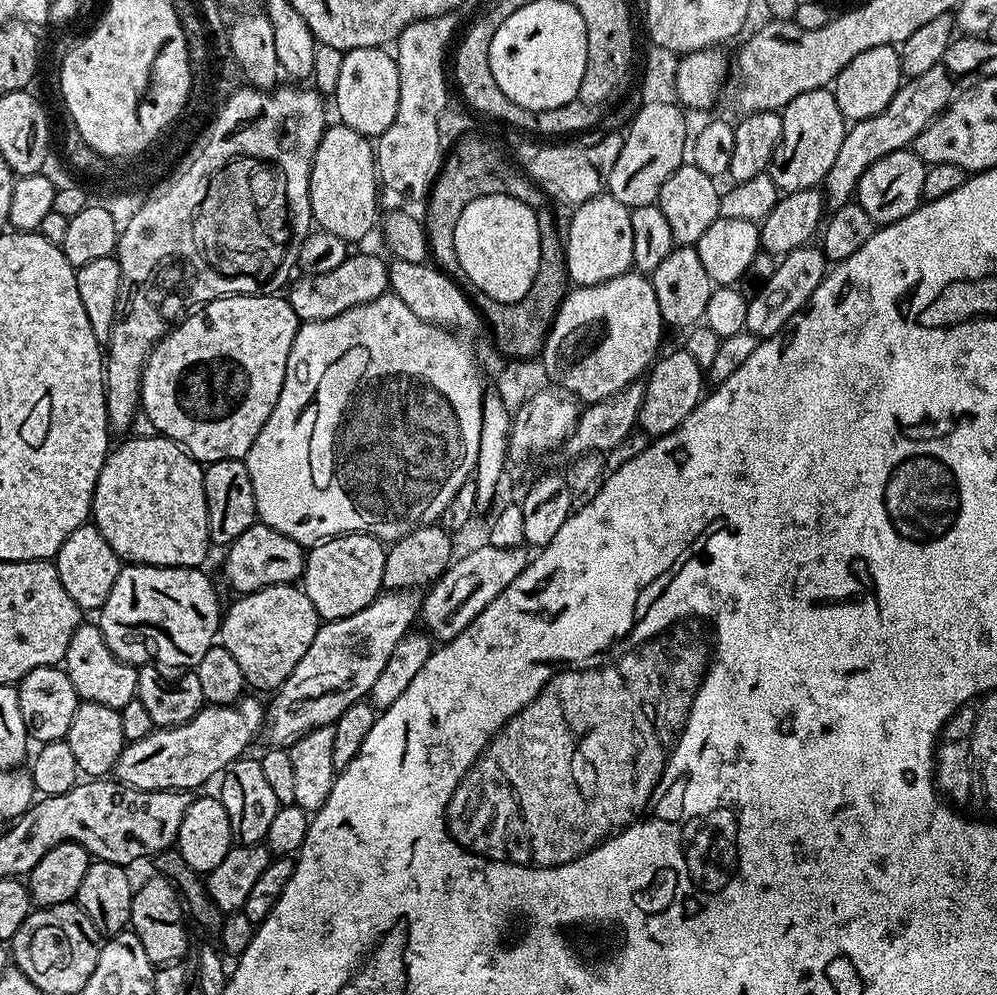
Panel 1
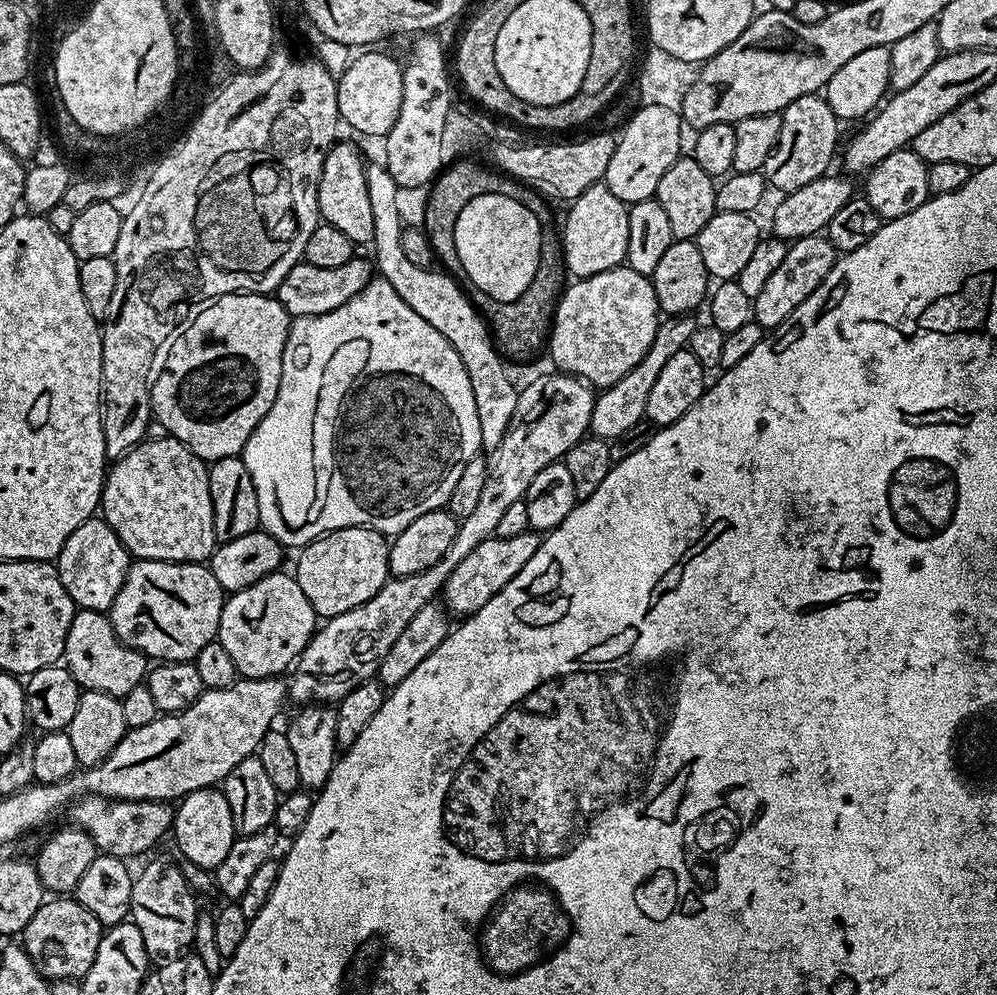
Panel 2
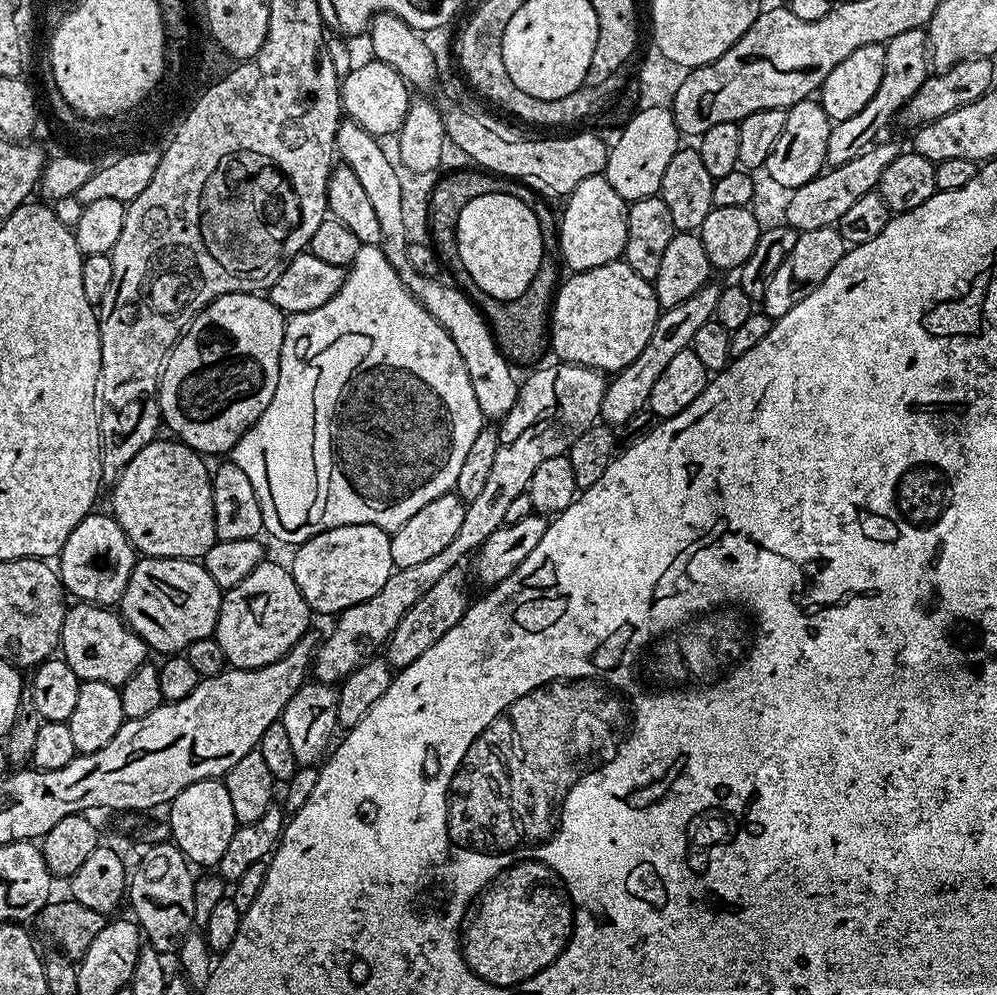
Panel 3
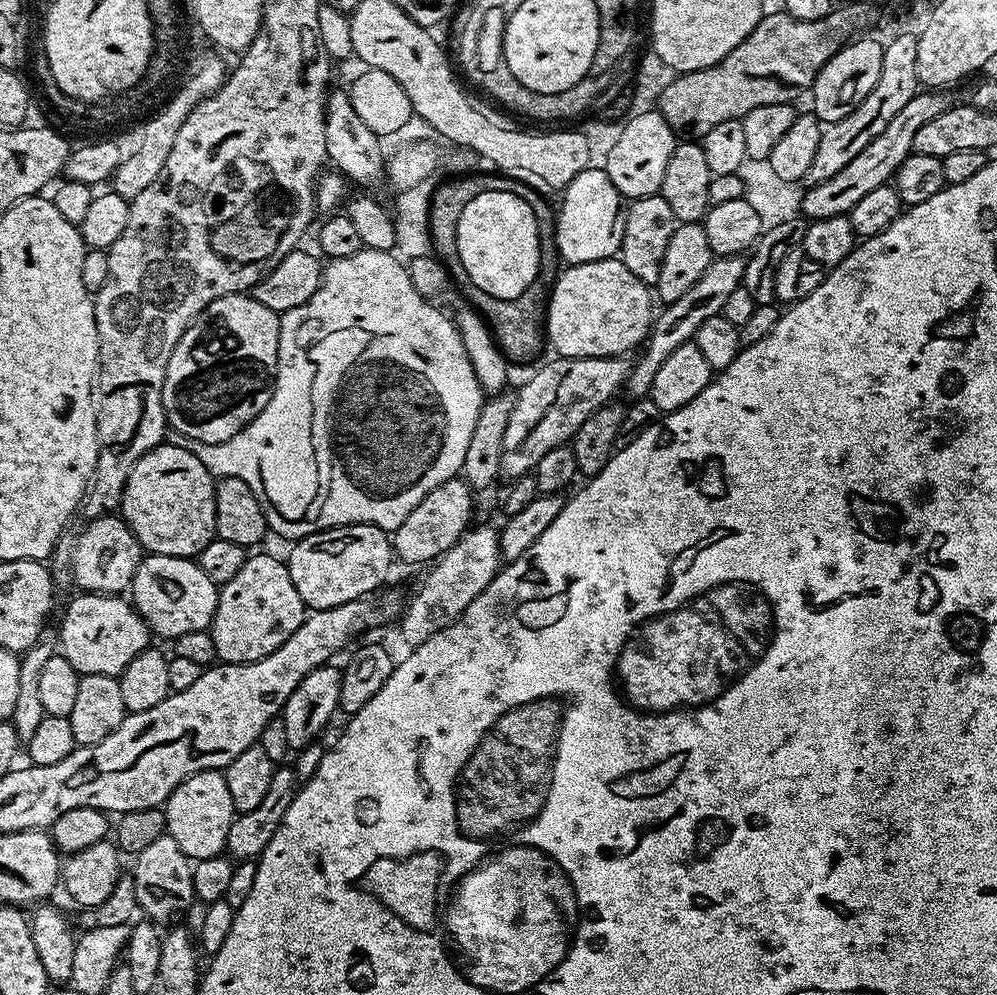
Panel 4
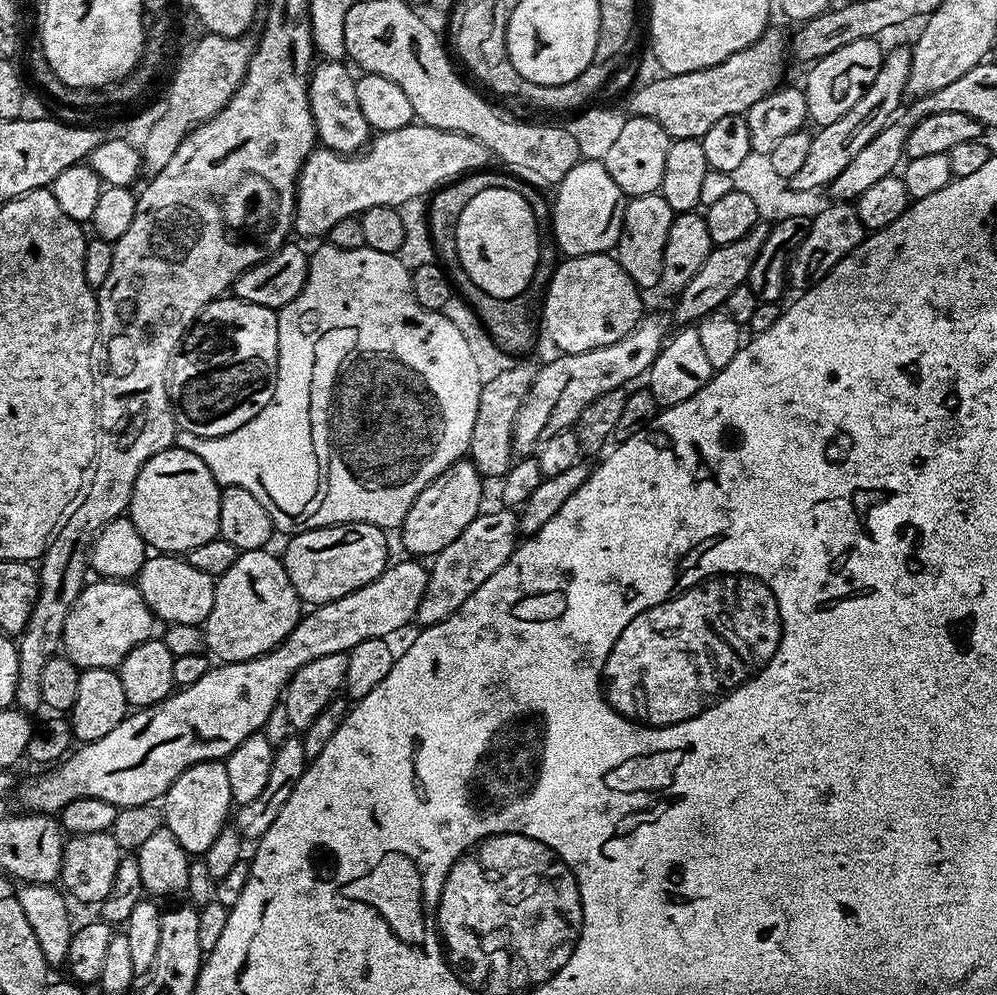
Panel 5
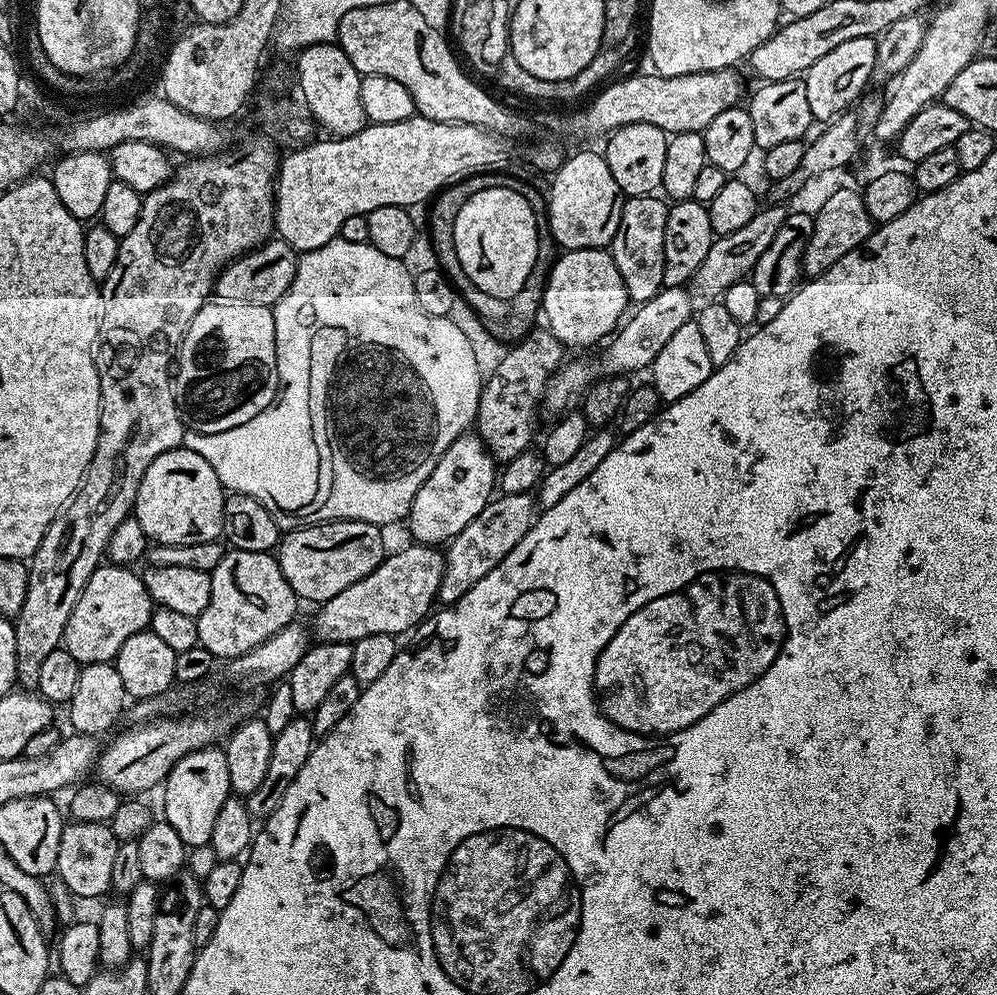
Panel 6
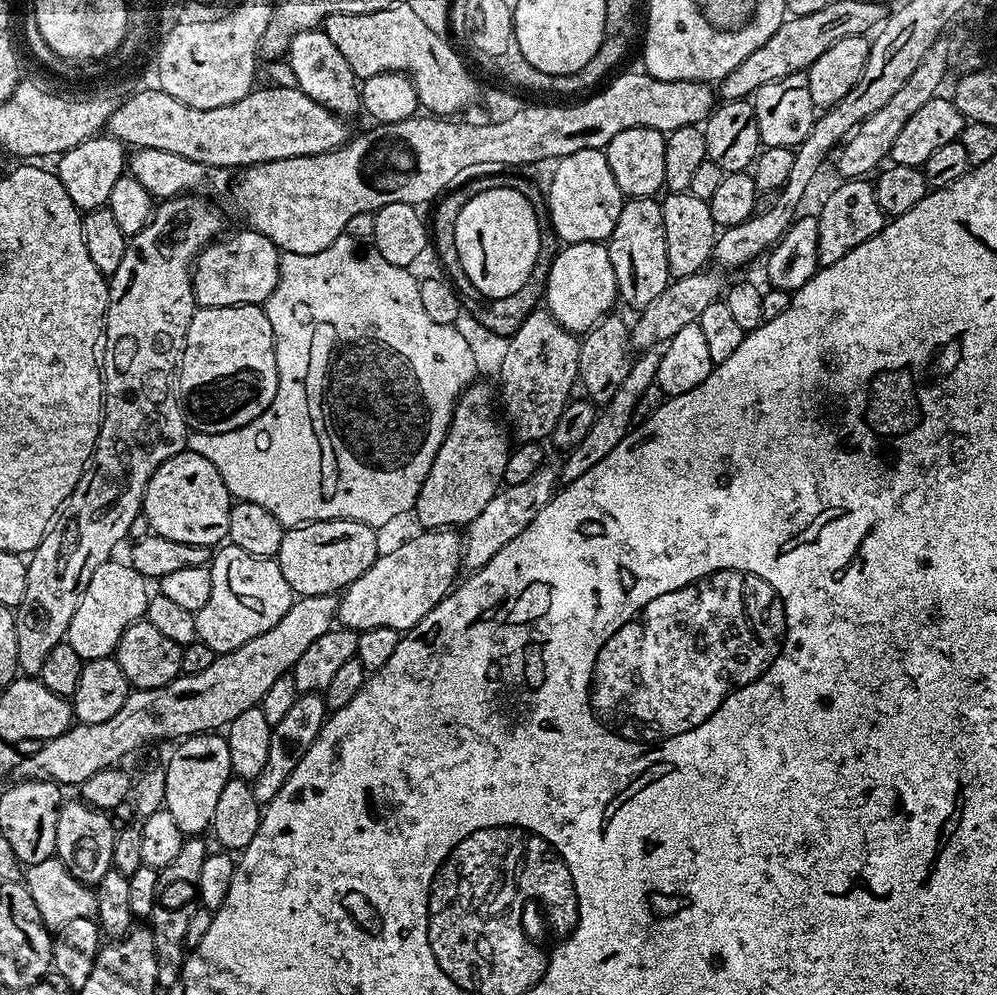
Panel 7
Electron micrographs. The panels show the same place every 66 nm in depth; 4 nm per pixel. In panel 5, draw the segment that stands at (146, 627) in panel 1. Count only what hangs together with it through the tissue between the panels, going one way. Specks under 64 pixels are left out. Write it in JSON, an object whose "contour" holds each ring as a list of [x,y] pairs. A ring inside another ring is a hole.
{"contour":[[[152,554],[147,557],[138,577],[138,587],[146,606],[150,606],[157,621],[165,620],[165,625],[192,624],[203,625],[204,619],[214,606],[216,580],[194,570],[187,559],[176,554]]]}

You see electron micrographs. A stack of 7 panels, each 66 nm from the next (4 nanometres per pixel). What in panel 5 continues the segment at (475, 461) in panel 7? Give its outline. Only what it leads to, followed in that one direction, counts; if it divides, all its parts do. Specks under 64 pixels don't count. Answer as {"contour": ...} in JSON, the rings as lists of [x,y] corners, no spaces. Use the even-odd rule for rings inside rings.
{"contour":[[[468,458],[456,460],[449,468],[442,470],[442,474],[438,474],[438,478],[431,480],[418,494],[418,498],[414,498],[398,529],[400,540],[408,551],[405,553],[416,558],[434,558],[446,550],[446,546],[450,546],[450,542],[454,542],[454,538],[458,538],[458,534],[462,534],[462,530],[466,530],[466,526],[470,526],[470,522],[480,515],[480,503],[484,500],[483,483],[485,481],[480,472]]]}

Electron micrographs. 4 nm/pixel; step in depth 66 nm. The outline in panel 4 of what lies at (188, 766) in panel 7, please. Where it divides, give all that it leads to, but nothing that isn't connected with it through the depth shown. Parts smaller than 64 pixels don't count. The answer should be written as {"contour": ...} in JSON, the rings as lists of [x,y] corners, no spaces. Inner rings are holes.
{"contour":[[[223,771],[199,772],[183,782],[169,794],[163,805],[167,835],[174,838],[178,850],[195,862],[221,855],[228,847],[230,826],[238,813],[230,802],[230,789],[226,787]]]}

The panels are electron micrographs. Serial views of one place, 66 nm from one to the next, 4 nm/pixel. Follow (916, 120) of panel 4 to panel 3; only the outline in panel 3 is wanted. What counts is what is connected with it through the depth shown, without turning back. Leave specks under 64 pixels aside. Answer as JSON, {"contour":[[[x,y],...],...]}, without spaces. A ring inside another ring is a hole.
{"contour":[[[873,143],[854,158],[850,158],[850,162],[829,167],[810,182],[791,189],[784,214],[787,224],[799,233],[839,225],[842,214],[846,214],[846,209],[853,202],[858,202],[862,194],[877,191],[886,166],[890,166],[890,162],[894,162],[894,158],[902,151],[901,145],[880,143]]]}

